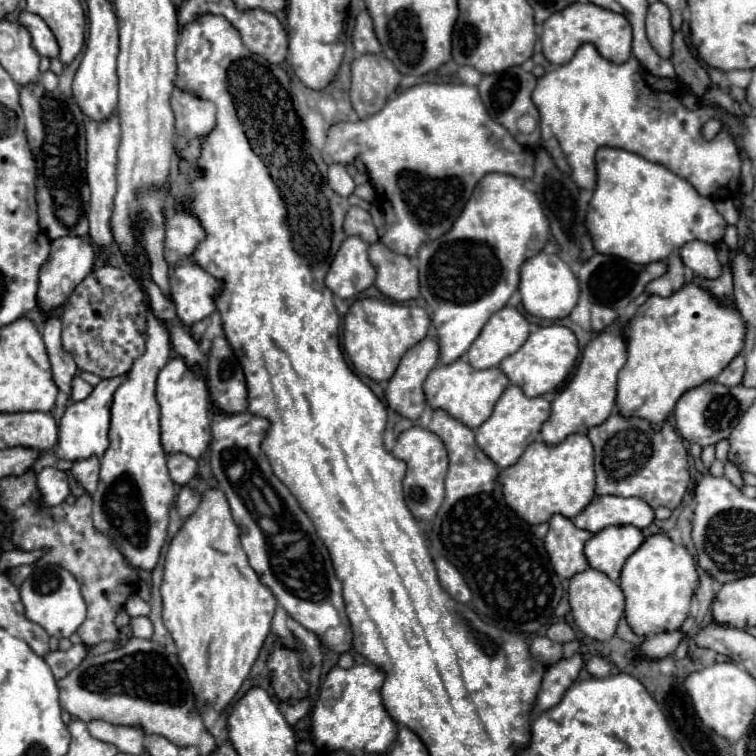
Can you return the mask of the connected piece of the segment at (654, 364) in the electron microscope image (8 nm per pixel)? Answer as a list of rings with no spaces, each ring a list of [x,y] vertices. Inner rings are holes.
[[[686,282],[672,296],[650,296],[630,318],[624,334],[628,338],[628,360],[618,374],[616,408],[622,416],[644,418],[654,426],[654,430],[658,430],[686,390],[700,386],[706,380],[714,380],[732,362],[732,358],[742,352],[746,324],[732,302],[712,296],[710,290],[694,282]]]

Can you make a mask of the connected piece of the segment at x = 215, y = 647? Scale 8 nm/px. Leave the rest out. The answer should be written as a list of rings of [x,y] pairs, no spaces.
[[[208,488],[202,494],[196,512],[186,518],[168,546],[164,580],[160,586],[164,600],[164,624],[180,648],[178,658],[188,674],[196,700],[198,704],[212,704],[216,712],[224,712],[224,708],[232,704],[242,682],[250,674],[250,668],[270,632],[276,608],[274,594],[266,588],[266,584],[262,584],[260,576],[248,564],[248,556],[240,544],[240,532],[242,530],[230,514],[224,492],[220,488]]]

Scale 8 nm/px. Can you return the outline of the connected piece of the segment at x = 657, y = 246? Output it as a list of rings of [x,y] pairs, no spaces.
[[[600,148],[596,152],[596,172],[598,172],[596,188],[590,200],[590,208],[586,212],[586,230],[592,238],[596,252],[618,256],[634,264],[650,264],[668,258],[672,252],[680,250],[682,244],[690,240],[702,240],[714,244],[724,236],[726,222],[716,212],[714,202],[706,196],[700,196],[692,184],[678,178],[662,164],[654,164],[622,148]]]

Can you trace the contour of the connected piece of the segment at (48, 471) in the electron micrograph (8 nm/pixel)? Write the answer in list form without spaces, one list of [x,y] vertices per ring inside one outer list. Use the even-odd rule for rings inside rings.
[[[44,468],[38,472],[38,492],[42,492],[42,504],[46,504],[46,508],[62,504],[70,494],[68,474],[56,468]]]

